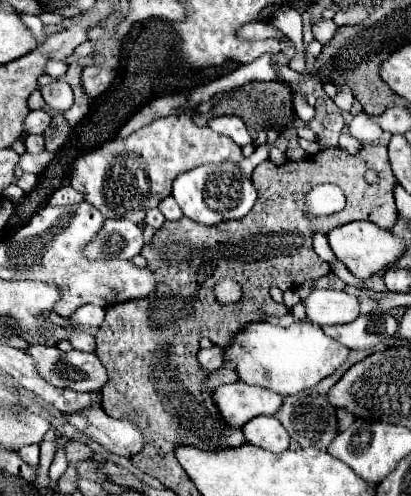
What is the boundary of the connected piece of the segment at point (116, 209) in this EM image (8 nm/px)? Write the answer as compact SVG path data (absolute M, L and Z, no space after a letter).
M178 113L156 119L126 139L110 141L80 155L72 163L70 185L106 217L126 217L134 223L144 223L146 209L158 207L158 203L170 195L172 181L178 173L204 163L236 161L242 173L250 177L256 166L268 159L269 151L270 145L266 143L255 149L250 157L245 157L230 137L218 135L208 127L198 127L190 113Z

